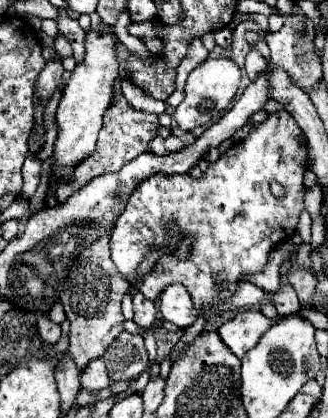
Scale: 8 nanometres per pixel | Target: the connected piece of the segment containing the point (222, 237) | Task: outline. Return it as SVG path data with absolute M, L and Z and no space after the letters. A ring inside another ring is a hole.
M285 111L269 113L263 123L255 123L249 131L249 137L233 143L217 163L211 163L201 179L193 179L191 175L151 175L143 183L135 187L131 193L123 213L115 221L113 235L111 235L111 259L121 271L123 277L127 277L131 283L137 279L137 267L143 259L143 255L161 249L167 241L167 225L177 221L183 235L189 235L193 239L193 253L189 259L177 261L173 253L159 259L159 263L139 281L139 291L150 300L156 300L163 290L174 283L181 283L187 287L187 291L193 297L193 303L201 315L207 315L207 329L213 329L217 321L221 319L215 309L211 309L213 303L219 303L227 297L231 297L241 283L243 273L257 273L267 263L269 251L273 245L281 243L287 233L285 229L291 229L291 235L295 233L299 213L303 207L303 173L307 169L307 137L303 135L301 127L295 123L295 119ZM271 181L277 181L285 189L283 199L275 199L269 191Z

